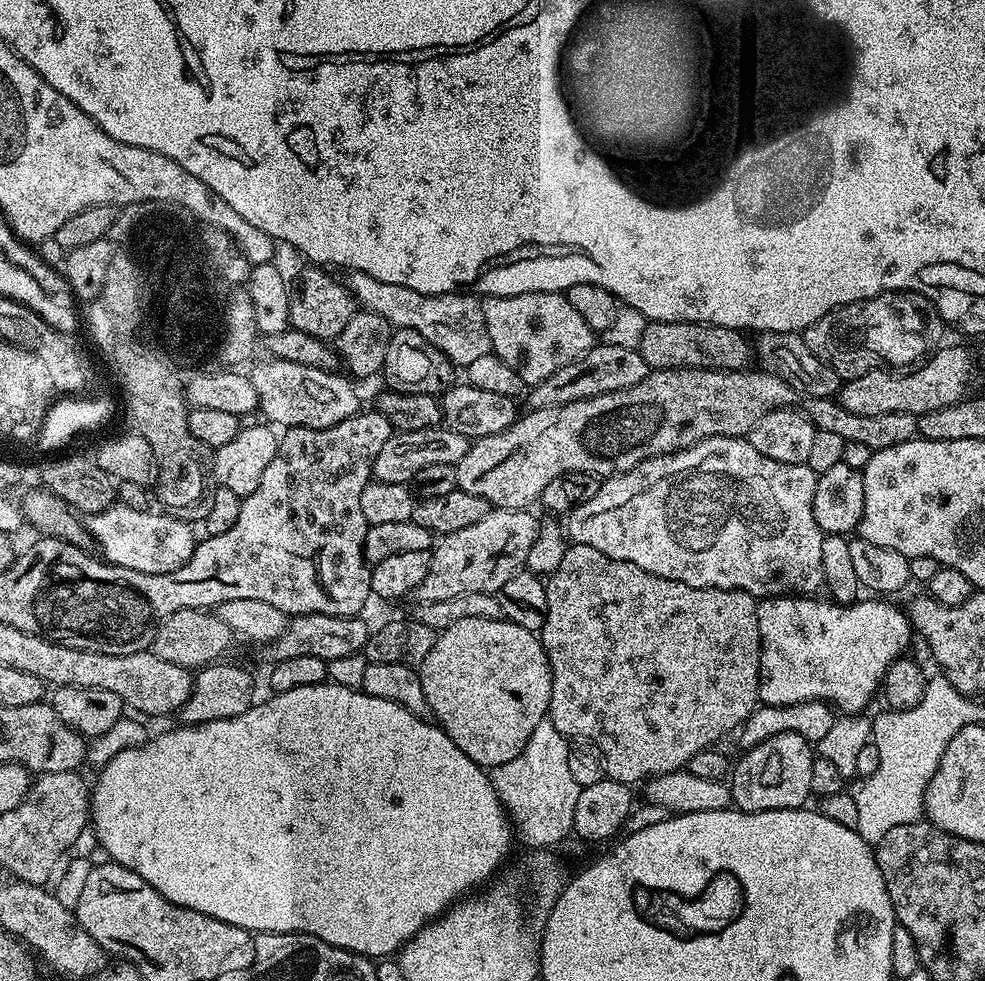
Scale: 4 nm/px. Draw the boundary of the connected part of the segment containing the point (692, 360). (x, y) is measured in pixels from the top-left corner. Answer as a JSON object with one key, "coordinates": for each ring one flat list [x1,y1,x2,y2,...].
{"coordinates":[[648,322,638,350,646,358,649,369,709,368,742,372,754,364,754,344,739,328,699,324,698,322]]}

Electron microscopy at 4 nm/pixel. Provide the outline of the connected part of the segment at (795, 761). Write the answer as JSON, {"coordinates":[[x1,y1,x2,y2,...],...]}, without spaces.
{"coordinates":[[787,732,764,744,747,749,730,772,732,804,742,812,765,812,783,808,803,808,812,796,810,774,814,759,813,745,798,734]]}

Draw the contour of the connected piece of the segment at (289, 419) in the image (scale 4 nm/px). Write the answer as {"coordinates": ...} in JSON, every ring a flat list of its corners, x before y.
{"coordinates":[[271,358,265,361,250,372,252,385,258,394,258,412,265,416,261,416,265,421,284,430,329,428,361,411,360,396,347,375,340,376,339,371,327,372,314,366,298,366,298,362]]}

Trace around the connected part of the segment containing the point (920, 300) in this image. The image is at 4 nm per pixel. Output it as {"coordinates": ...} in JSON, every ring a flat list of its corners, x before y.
{"coordinates":[[884,292,864,302,830,310,830,314,805,328,802,335,806,346,810,346,823,364,834,369,841,378,847,378,861,376,875,368,918,368,941,347,944,332,944,319,925,296,917,292]]}

